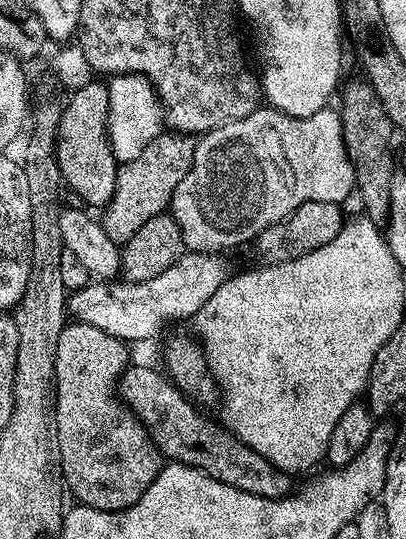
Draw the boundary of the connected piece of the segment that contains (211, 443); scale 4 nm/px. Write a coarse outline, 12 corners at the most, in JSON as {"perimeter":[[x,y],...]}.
{"perimeter":[[125,368],[124,405],[165,461],[277,500],[293,473],[211,424],[163,371]]}

